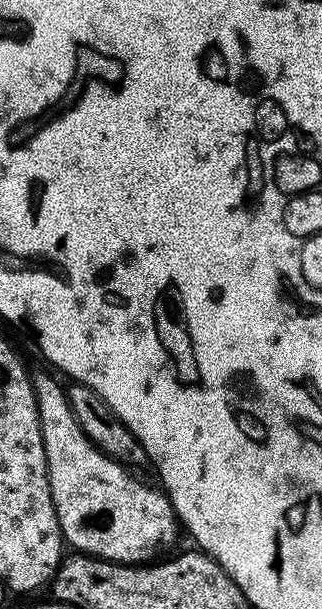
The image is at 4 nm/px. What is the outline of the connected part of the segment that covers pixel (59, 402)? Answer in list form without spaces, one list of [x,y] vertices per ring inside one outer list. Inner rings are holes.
[[[53,373],[33,375],[36,408],[40,416],[40,432],[44,440],[44,456],[48,468],[48,480],[52,500],[56,508],[58,523],[62,529],[63,539],[70,542],[80,554],[90,554],[93,558],[103,558],[109,562],[123,562],[129,566],[146,564],[151,561],[150,550],[158,554],[162,546],[170,546],[180,534],[180,523],[174,512],[165,490],[157,485],[149,486],[142,478],[137,478],[123,463],[109,458],[97,446],[88,440],[84,428],[76,420],[72,408],[68,404],[67,387],[57,382]]]

